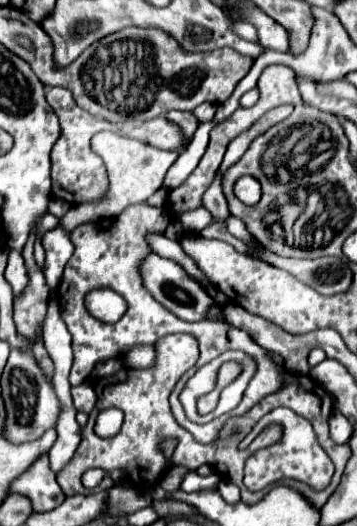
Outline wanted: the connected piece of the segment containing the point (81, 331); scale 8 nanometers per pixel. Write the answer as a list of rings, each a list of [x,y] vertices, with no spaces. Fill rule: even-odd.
[[[134,205],[128,207],[126,211],[122,211],[122,215],[114,217],[114,219],[100,219],[98,223],[84,223],[82,227],[76,227],[74,233],[70,233],[70,241],[74,245],[74,255],[70,257],[66,269],[64,269],[64,277],[56,289],[56,299],[60,305],[60,313],[62,313],[62,321],[66,323],[70,335],[72,335],[72,349],[74,349],[74,363],[72,363],[72,371],[70,371],[70,385],[80,385],[90,371],[94,369],[94,365],[102,359],[108,357],[120,357],[124,355],[132,345],[138,343],[148,343],[154,345],[160,337],[168,335],[168,333],[190,333],[198,339],[200,343],[200,359],[198,359],[198,367],[202,367],[204,363],[216,359],[220,353],[230,351],[230,349],[242,349],[244,353],[248,353],[258,369],[246,389],[244,401],[240,401],[240,405],[214,419],[208,425],[196,425],[192,421],[186,419],[182,405],[172,405],[172,413],[176,417],[176,421],[188,429],[196,441],[202,443],[210,443],[218,437],[218,431],[222,429],[222,425],[236,415],[246,413],[252,403],[258,403],[258,399],[262,399],[264,395],[274,393],[278,387],[282,387],[282,373],[284,367],[274,367],[274,363],[270,363],[270,359],[266,359],[266,349],[262,349],[258,343],[254,343],[254,339],[250,339],[248,333],[244,333],[242,329],[230,327],[228,323],[220,321],[220,323],[212,323],[212,321],[200,321],[200,323],[188,323],[178,319],[176,315],[172,315],[168,309],[164,309],[160,303],[156,303],[150,293],[146,293],[146,289],[142,287],[142,281],[138,279],[138,257],[140,255],[148,255],[150,247],[144,241],[146,233],[164,233],[166,225],[170,223],[168,213],[162,207],[150,207],[150,205]],[[94,289],[112,289],[118,295],[122,295],[128,303],[126,313],[122,315],[122,319],[118,323],[102,323],[98,319],[94,319],[86,307],[84,307],[84,297],[94,291]]]

